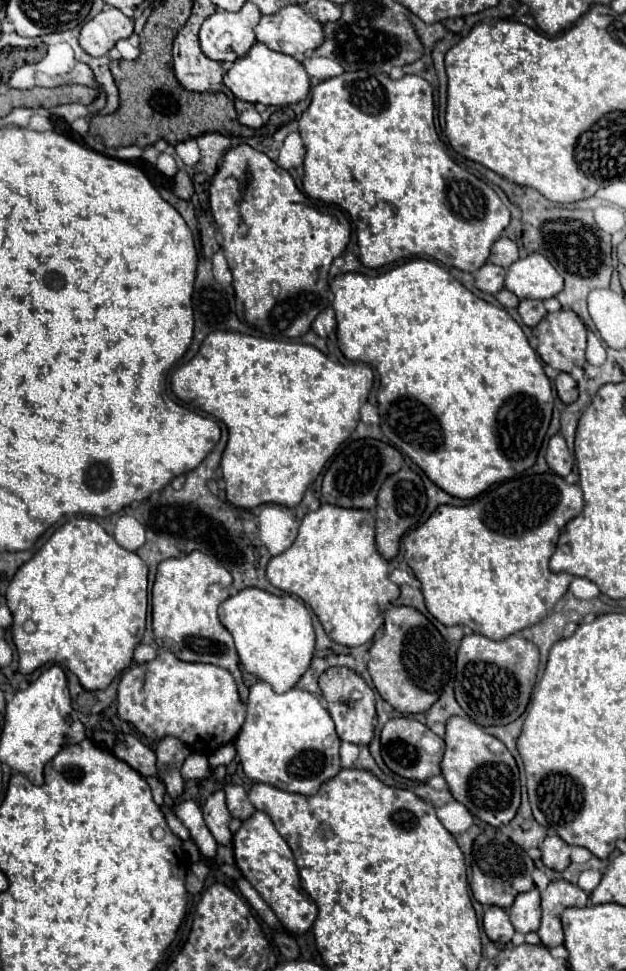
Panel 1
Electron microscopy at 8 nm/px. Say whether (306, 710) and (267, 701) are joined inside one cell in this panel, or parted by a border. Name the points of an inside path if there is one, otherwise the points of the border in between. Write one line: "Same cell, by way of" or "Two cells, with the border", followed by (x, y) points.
Same cell, by way of (294, 714)

